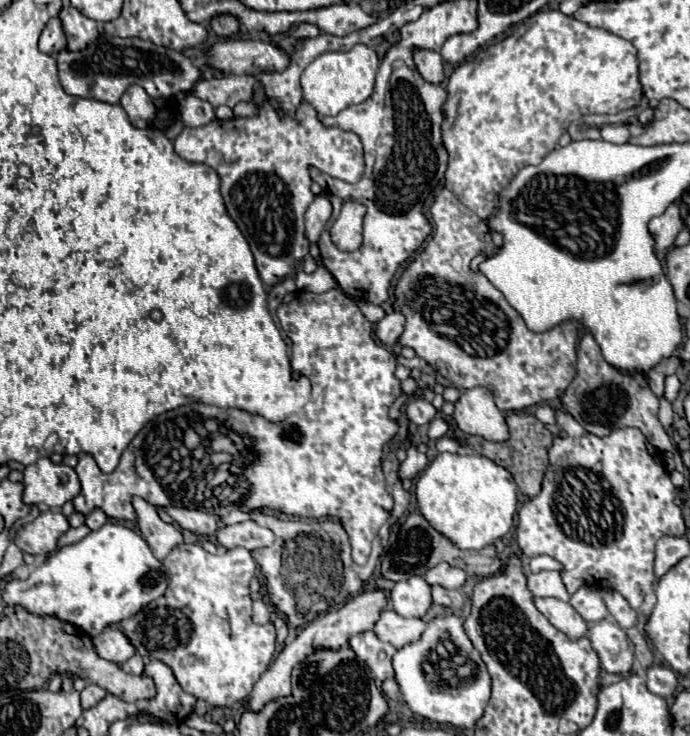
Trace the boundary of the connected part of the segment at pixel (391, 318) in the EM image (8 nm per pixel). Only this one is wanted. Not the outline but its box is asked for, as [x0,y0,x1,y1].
[375,312,403,346]

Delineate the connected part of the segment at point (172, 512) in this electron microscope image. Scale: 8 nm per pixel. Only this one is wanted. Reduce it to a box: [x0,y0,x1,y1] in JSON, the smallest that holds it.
[165,508,217,536]

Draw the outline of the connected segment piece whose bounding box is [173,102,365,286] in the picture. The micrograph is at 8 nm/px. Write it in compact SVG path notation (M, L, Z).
M263 102L263 108L255 118L241 118L237 120L237 124L235 120L231 122L215 120L203 128L185 128L175 138L173 144L175 144L175 152L183 160L209 164L219 174L225 208L233 218L233 222L237 224L237 228L243 232L245 240L249 242L259 276L267 286L273 286L281 278L293 274L299 262L303 260L303 256L309 254L309 242L305 238L305 220L303 220L305 210L313 202L309 166L351 184L359 182L359 178L365 172L361 138L355 132L345 132L341 128L325 128L317 120L317 112L305 102L301 102L295 118L289 116L281 118L269 102Z

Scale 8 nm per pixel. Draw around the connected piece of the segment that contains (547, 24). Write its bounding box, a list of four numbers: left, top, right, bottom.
[441,10,643,220]

